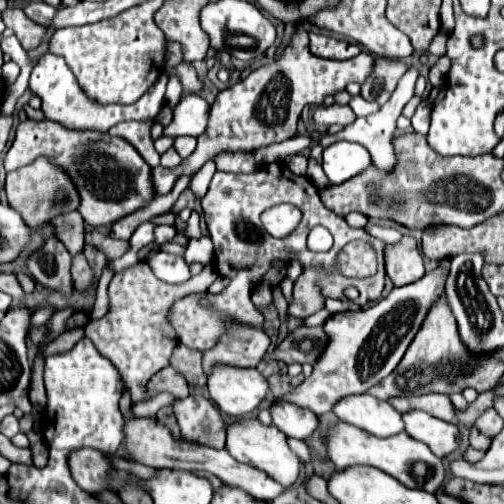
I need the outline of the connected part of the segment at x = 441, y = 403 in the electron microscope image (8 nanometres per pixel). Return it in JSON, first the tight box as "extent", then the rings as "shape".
{"extent":[389,394,459,424],"shape":[[[425,394],[425,396],[413,396],[413,398],[399,398],[399,400],[389,400],[389,404],[399,410],[401,414],[411,412],[411,410],[423,410],[439,420],[459,424],[457,410],[453,408],[449,396],[445,394]]]}

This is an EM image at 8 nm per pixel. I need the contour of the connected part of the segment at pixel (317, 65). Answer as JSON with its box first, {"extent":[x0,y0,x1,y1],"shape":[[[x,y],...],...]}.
{"extent":[152,32,375,193],"shape":[[[295,32],[291,44],[283,50],[283,56],[275,64],[253,70],[247,78],[217,94],[209,112],[207,130],[197,138],[197,150],[177,168],[166,169],[158,166],[152,169],[155,193],[168,193],[180,176],[195,174],[215,154],[227,150],[251,152],[255,148],[293,138],[299,114],[307,104],[323,104],[325,96],[343,90],[349,82],[363,84],[373,68],[375,58],[369,52],[361,52],[351,60],[327,60],[313,56],[309,52],[307,32]]]}

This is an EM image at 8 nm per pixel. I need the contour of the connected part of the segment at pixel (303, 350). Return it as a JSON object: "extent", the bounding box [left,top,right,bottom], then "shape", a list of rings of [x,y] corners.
{"extent":[265,326,327,364],"shape":[[[301,326],[293,330],[277,350],[265,356],[265,360],[283,360],[285,364],[315,364],[327,348],[327,334],[323,326]]]}

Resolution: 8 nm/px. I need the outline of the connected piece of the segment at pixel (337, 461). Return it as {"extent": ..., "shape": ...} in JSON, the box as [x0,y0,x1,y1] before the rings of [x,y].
{"extent":[327,422,447,494],"shape":[[[347,422],[333,424],[329,428],[329,438],[327,438],[327,448],[329,448],[329,458],[331,462],[339,468],[345,470],[349,466],[373,466],[389,476],[397,478],[401,484],[407,488],[419,488],[425,492],[435,494],[445,478],[447,478],[447,468],[441,458],[437,458],[427,444],[411,438],[407,432],[401,432],[399,436],[389,436],[389,438],[377,438],[371,436],[369,432],[355,428]]]}

